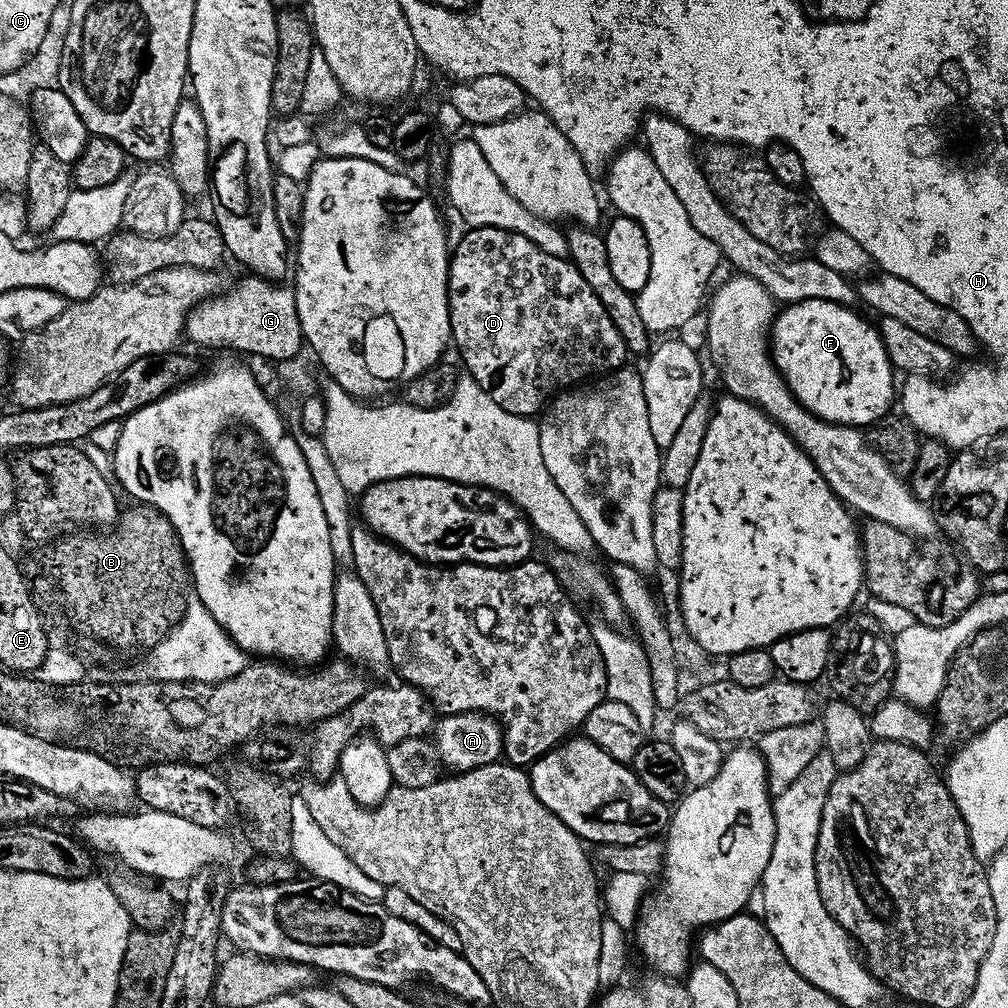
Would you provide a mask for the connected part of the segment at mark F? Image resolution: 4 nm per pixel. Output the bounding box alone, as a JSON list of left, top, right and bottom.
[770,298,898,426]

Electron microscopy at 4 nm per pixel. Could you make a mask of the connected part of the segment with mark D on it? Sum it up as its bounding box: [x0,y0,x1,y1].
[448,228,630,417]

